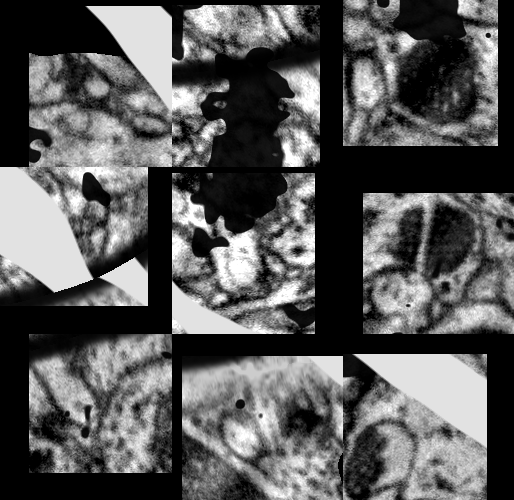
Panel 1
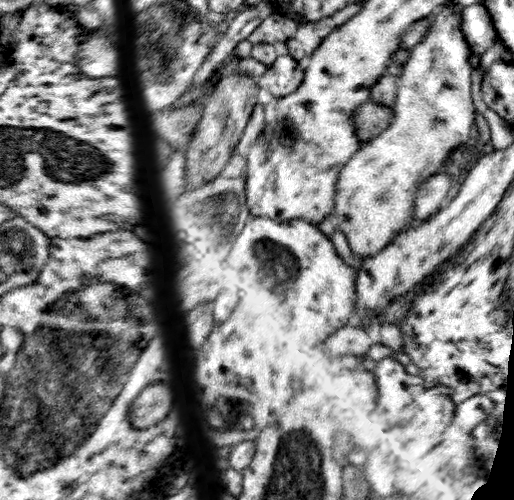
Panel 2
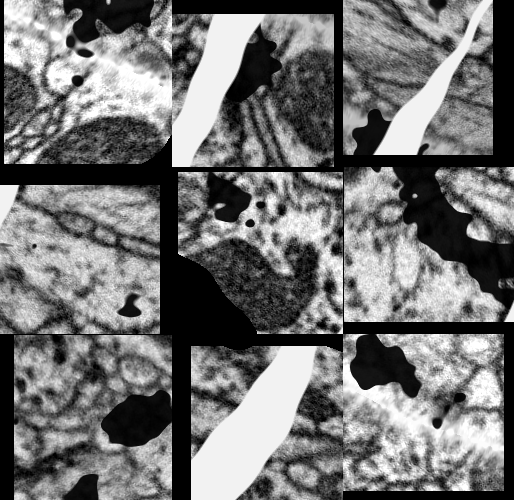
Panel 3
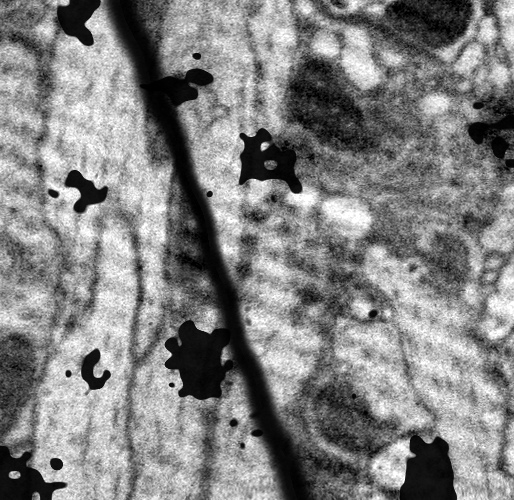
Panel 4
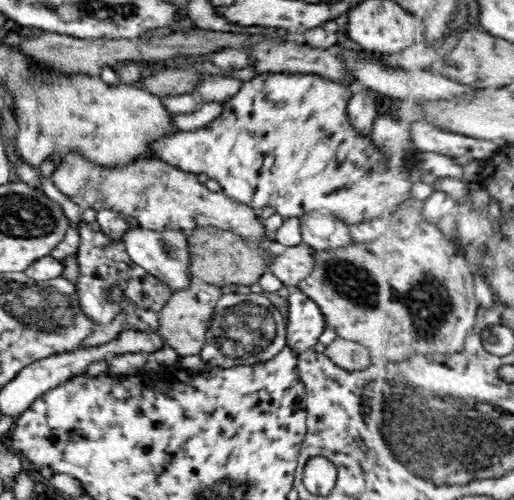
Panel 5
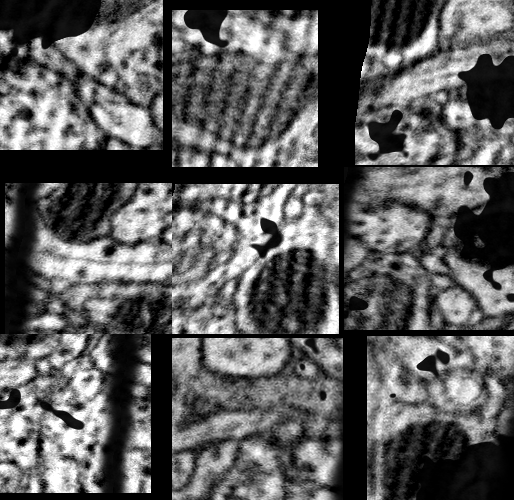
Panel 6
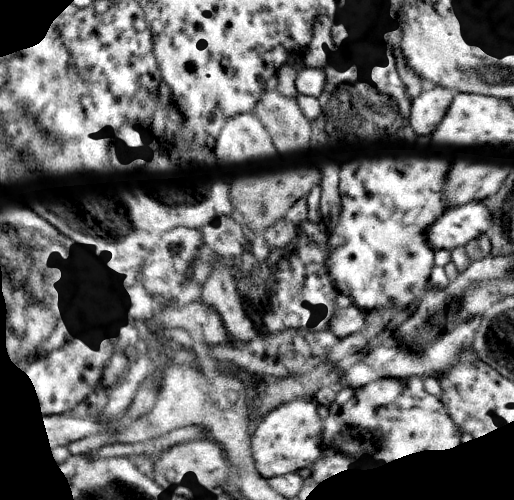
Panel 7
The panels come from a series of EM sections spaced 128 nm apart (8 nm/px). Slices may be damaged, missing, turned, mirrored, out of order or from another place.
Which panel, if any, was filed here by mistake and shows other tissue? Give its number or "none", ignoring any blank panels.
4

